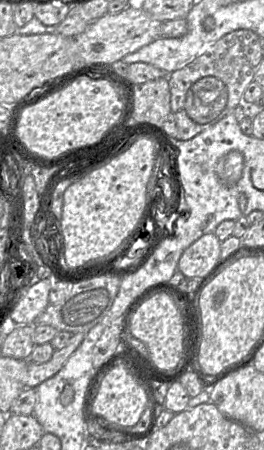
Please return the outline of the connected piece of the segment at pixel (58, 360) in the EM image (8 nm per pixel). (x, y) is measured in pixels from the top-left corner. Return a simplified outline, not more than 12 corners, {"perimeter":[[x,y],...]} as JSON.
{"perimeter":[[87,333],[72,334],[43,364],[28,361],[25,388],[51,378],[77,350]]}

